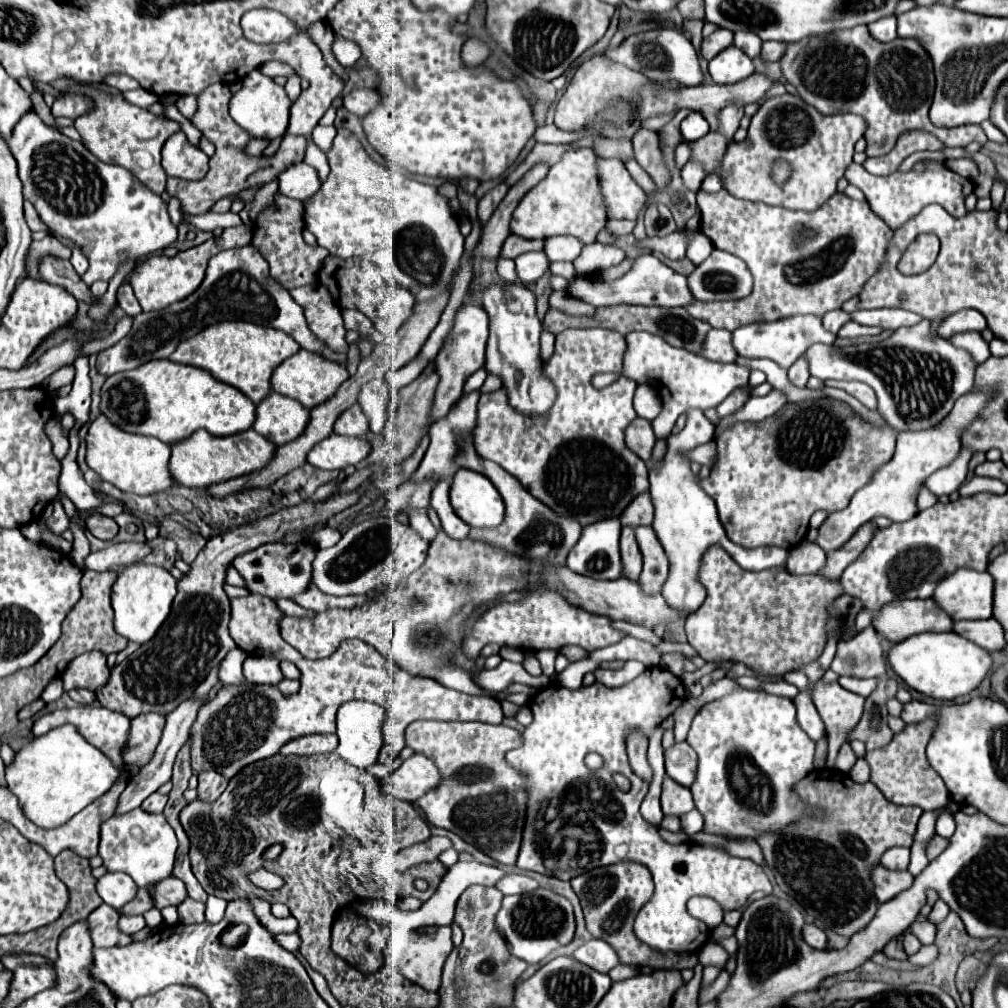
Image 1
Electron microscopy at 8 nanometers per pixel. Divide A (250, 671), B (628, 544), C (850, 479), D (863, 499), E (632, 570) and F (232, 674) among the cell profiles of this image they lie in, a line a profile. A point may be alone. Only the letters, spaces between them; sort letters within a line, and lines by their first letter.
A
B E
C
D
F

